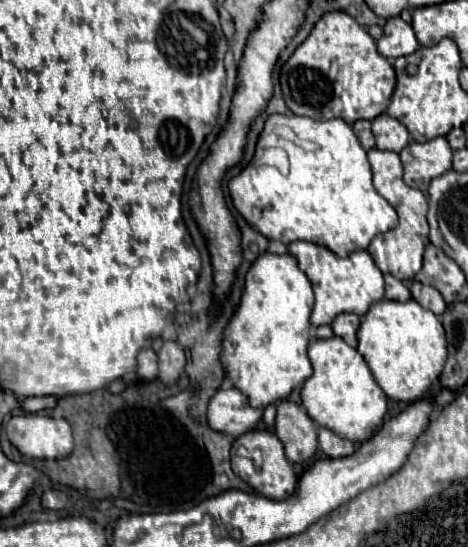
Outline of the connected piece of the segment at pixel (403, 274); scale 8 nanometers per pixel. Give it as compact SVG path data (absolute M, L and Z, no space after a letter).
M371 149L371 151L367 151L367 159L371 163L371 169L375 171L377 193L383 195L389 201L389 205L395 207L399 218L397 227L387 233L377 235L367 250L383 273L391 273L399 281L413 281L413 277L421 269L421 257L429 243L429 225L426 218L428 213L427 197L419 189L413 189L401 181L403 165L401 165L401 159L397 153Z

